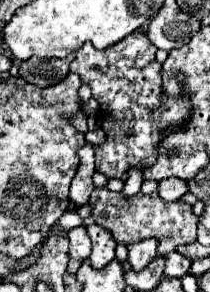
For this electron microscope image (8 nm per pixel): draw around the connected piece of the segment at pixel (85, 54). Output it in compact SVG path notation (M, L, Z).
M133 31L115 47L107 47L103 51L95 49L93 45L85 43L77 53L75 61L71 63L71 73L79 73L81 81L87 83L93 91L93 97L99 101L99 121L101 129L107 133L105 143L95 145L95 167L107 179L127 179L127 171L131 167L143 171L151 167L157 159L157 147L175 129L187 127L187 119L191 119L191 103L187 99L163 99L163 79L161 79L161 63L155 59L157 47L147 39L143 31Z

